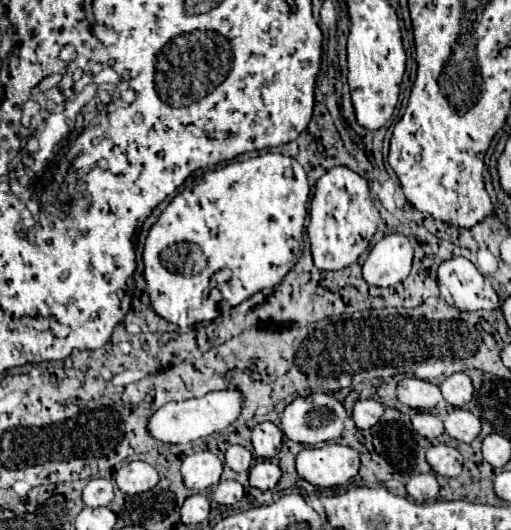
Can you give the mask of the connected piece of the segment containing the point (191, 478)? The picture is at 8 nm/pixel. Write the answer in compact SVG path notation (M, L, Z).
M195 452L185 456L181 464L181 476L187 488L191 490L205 490L219 484L223 464L213 452Z

